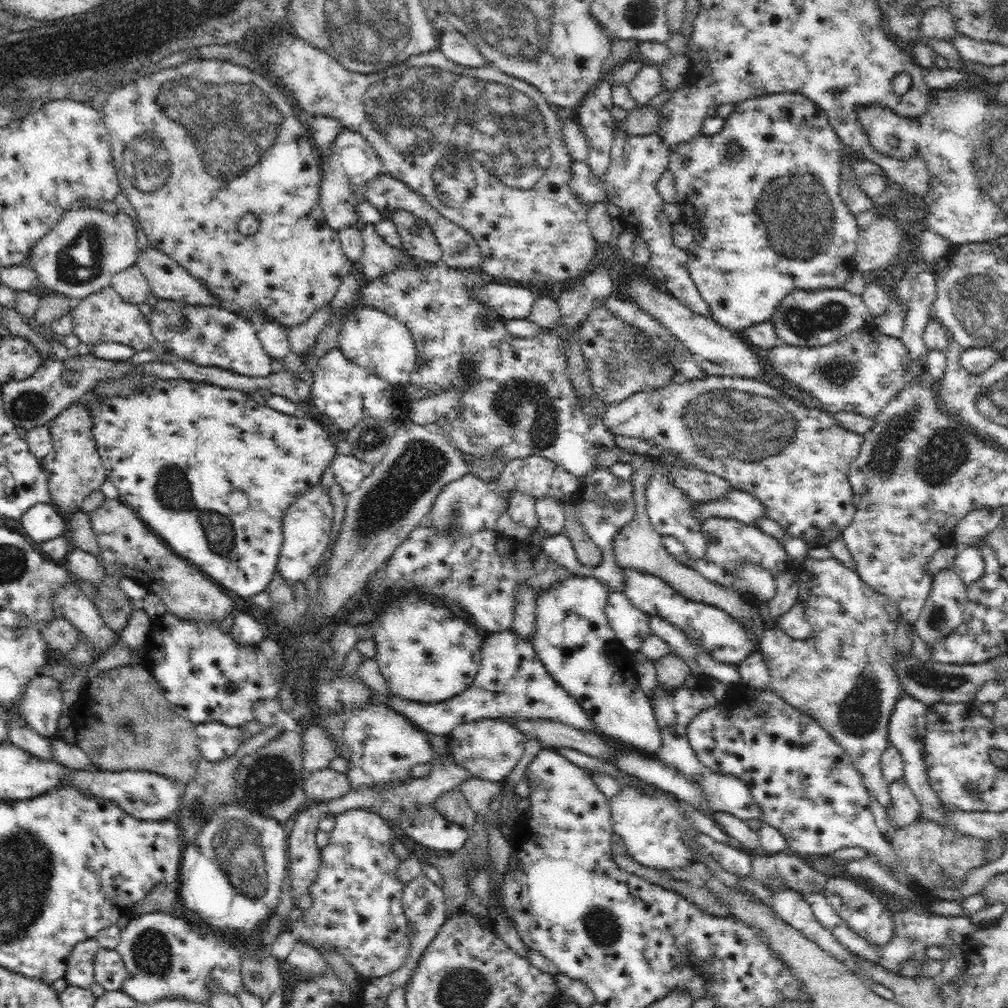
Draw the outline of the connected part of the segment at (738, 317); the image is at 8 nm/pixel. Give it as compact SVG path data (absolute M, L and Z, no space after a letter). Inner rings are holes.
M784 91L775 95L761 96L740 102L734 105L734 110L724 120L722 132L712 135L696 136L690 142L669 146L670 158L668 170L676 179L676 204L680 206L681 214L686 222L696 230L694 242L685 251L688 254L687 268L691 280L696 284L698 293L708 304L711 317L722 327L732 332L741 332L743 328L753 324L768 321L771 314L778 308L779 302L795 290L826 290L843 289L844 282L850 278L852 272L857 269L855 265L856 240L859 229L854 215L844 205L839 195L840 170L842 169L842 152L846 149L845 144L838 137L836 130L829 123L828 115L816 106L806 95ZM728 144L737 144L741 147L739 155L726 157L725 149Z

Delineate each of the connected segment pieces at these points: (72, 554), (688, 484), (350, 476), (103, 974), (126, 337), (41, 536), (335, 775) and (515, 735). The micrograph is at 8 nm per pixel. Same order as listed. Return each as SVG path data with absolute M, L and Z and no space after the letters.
M75 546L68 552L66 565L75 579L90 582L94 587L100 586L106 576L106 567L100 558Z
M670 467L667 477L688 499L696 503L720 499L720 496L726 496L734 489L725 478L696 467Z
M337 454L330 464L335 481L342 487L346 496L352 495L364 482L362 461L352 455Z
M100 947L94 956L94 980L106 991L121 990L129 976L125 963L116 949Z
M111 285L81 299L80 304L71 309L71 315L73 334L78 336L80 343L90 347L96 347L102 342L118 342L132 346L135 351L142 351L156 345L150 323L142 315L139 305L126 302Z
M36 504L30 507L20 518L23 531L35 542L44 543L67 533L60 511L51 504Z
M330 768L312 772L304 780L306 796L319 801L336 800L336 798L344 796L350 788L346 773L340 773Z
M481 719L460 724L450 734L453 761L484 780L504 781L524 755L527 738L516 727L502 719Z

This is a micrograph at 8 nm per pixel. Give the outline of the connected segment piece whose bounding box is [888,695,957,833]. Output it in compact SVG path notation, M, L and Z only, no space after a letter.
M905 696L900 698L896 702L896 708L892 712L891 720L889 721L888 739L889 742L900 752L904 765L903 779L908 783L908 786L912 789L912 792L916 795L916 798L921 804L921 817L928 818L928 821L940 825L941 829L954 831L954 824L949 822L948 815L946 815L946 809L941 803L940 797L933 790L928 780L928 772L926 771L926 765L924 765L923 739L925 738L926 718L928 716L928 707L924 703L915 700L913 697Z

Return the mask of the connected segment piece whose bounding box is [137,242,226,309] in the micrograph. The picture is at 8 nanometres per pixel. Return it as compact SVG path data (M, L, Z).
M150 242L146 251L137 256L137 265L148 280L151 293L159 299L172 299L191 305L214 305L226 309L204 288L200 280L184 271L172 257L152 247Z

